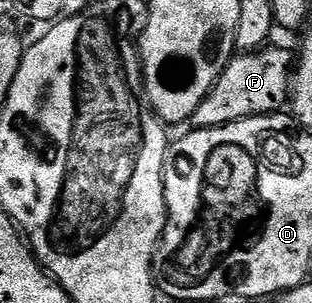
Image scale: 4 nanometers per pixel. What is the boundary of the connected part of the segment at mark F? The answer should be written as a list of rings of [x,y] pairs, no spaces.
[[[264,48],[254,52],[243,52],[232,58],[225,67],[223,74],[215,82],[215,86],[205,96],[203,102],[196,108],[194,125],[199,128],[227,126],[231,122],[240,122],[242,118],[256,116],[271,116],[288,105],[289,95],[293,89],[293,54],[287,50],[271,50]]]

